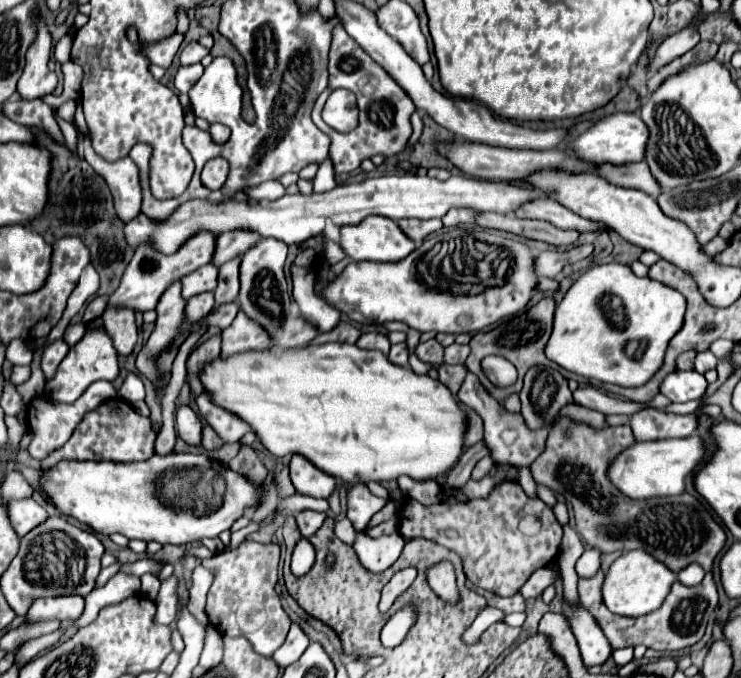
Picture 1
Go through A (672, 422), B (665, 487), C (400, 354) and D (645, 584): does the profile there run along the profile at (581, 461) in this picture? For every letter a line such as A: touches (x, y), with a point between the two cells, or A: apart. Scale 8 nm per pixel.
A: touches (631, 432)
B: touches (624, 494)
C: apart
D: touches (654, 558)

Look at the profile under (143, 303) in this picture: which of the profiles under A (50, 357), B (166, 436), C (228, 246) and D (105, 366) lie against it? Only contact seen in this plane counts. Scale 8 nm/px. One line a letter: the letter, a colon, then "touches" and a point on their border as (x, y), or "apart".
A: apart
B: apart
C: touches (213, 249)
D: apart

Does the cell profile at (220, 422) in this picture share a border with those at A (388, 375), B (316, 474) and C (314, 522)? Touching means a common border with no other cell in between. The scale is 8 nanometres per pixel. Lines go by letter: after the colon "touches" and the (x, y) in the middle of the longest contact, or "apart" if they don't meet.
A: touches (227, 411)
B: apart
C: apart

